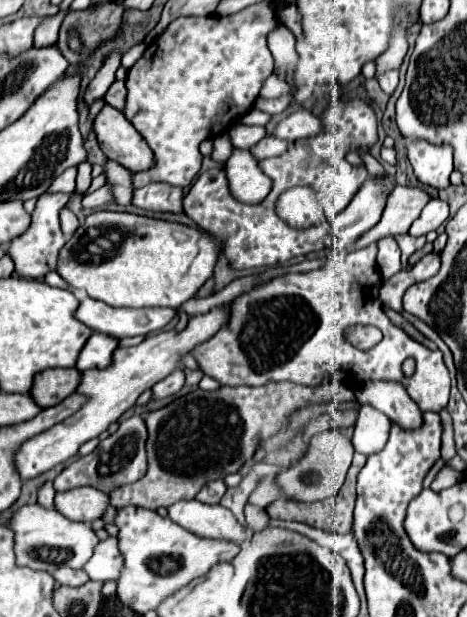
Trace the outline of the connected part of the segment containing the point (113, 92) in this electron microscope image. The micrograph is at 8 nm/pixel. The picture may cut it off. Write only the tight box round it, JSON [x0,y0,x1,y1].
[104,81,126,109]

